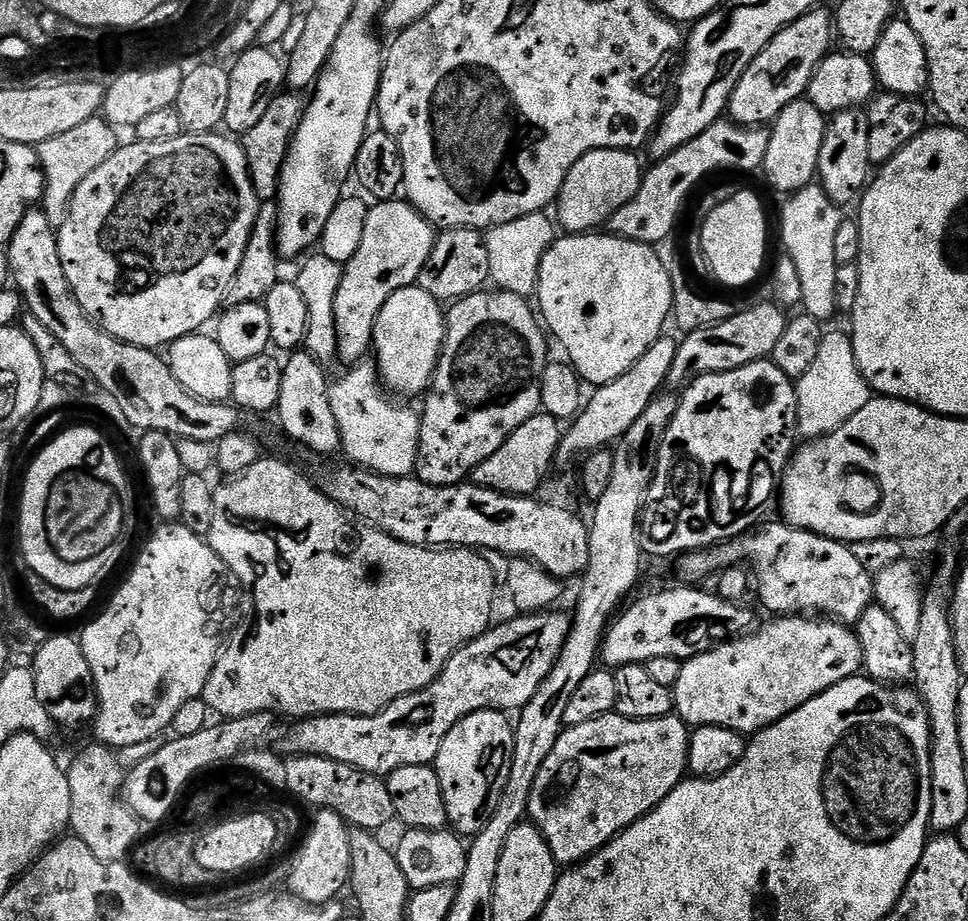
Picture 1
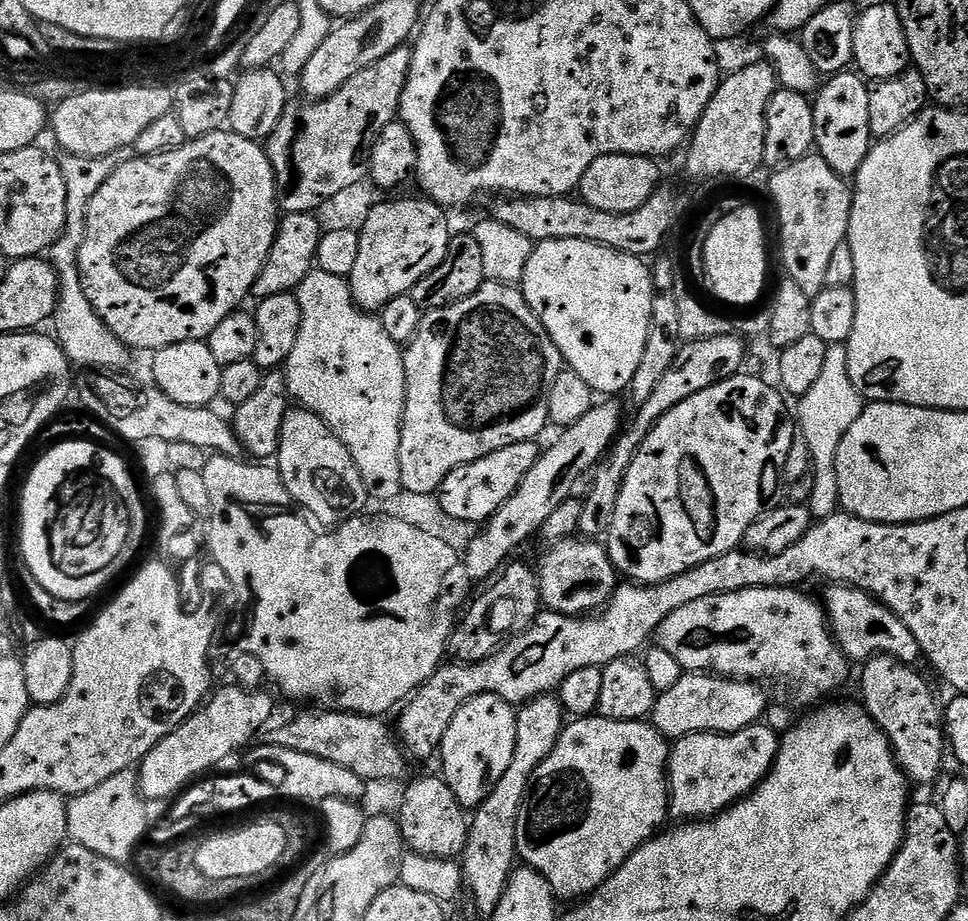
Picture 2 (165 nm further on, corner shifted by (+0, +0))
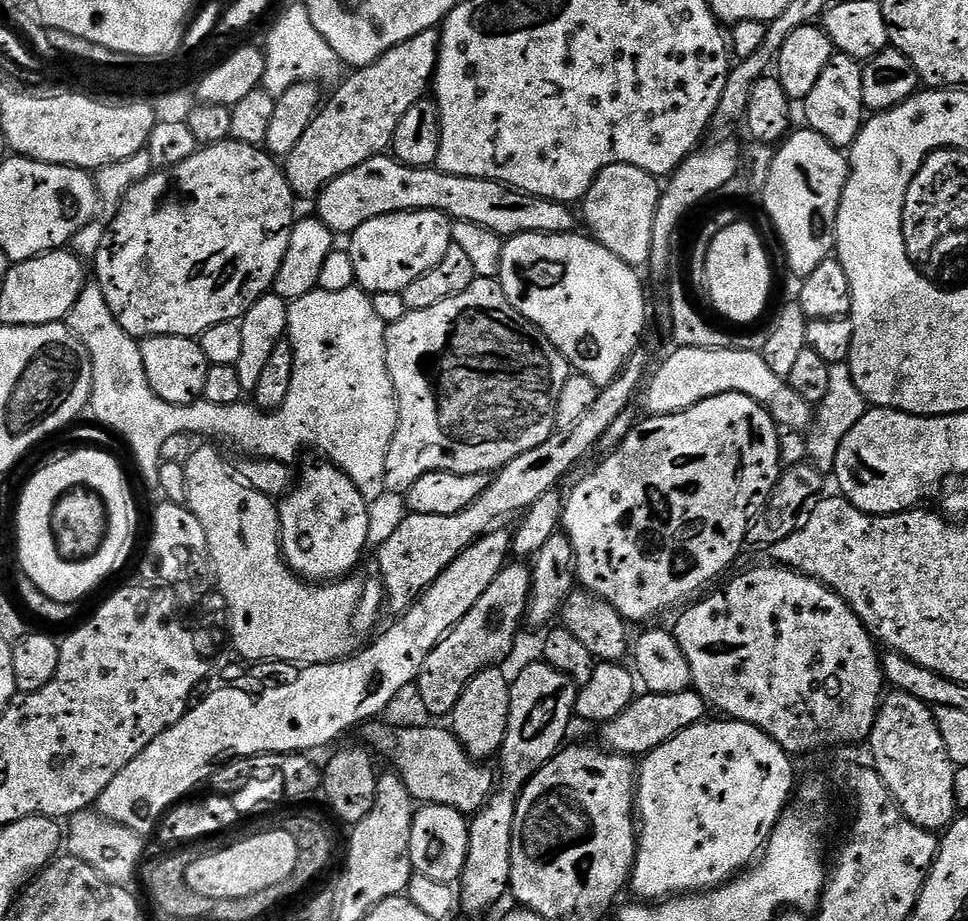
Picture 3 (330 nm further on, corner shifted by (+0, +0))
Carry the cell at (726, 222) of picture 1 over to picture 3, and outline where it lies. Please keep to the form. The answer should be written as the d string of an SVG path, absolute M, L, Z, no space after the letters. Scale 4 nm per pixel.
M744 222L726 226L706 254L706 270L702 281L708 287L712 304L728 320L736 324L752 324L768 308L768 295L772 292L772 264L764 249L764 240Z

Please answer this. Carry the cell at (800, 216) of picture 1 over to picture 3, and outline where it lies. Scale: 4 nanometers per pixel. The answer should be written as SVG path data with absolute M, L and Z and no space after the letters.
M798 128L776 148L776 157L770 166L762 199L764 208L780 235L780 244L784 247L789 270L797 278L803 278L814 274L816 267L833 255L836 246L836 219L848 181L850 160L841 149L826 142L826 138L822 138L822 134L813 128Z

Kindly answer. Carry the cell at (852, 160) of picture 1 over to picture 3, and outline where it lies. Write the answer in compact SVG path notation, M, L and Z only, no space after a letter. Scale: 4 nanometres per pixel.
M834 54L826 62L826 70L818 77L814 90L802 102L807 127L813 128L826 142L841 150L851 149L858 138L860 127L866 119L866 109L862 102L862 64L852 56Z

